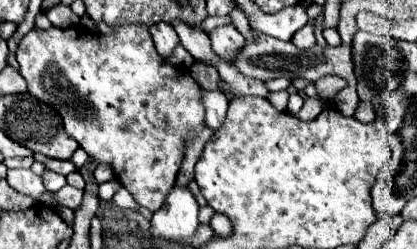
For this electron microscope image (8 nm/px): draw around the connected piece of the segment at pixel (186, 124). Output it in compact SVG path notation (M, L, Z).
M124 24L114 26L110 36L102 36L84 26L76 28L32 28L18 44L16 60L20 74L28 82L28 92L50 104L64 120L64 132L74 138L86 154L102 166L110 166L118 182L134 200L156 212L174 188L178 168L184 158L186 142L206 128L206 110L202 88L188 68L178 68L156 54L148 26Z

